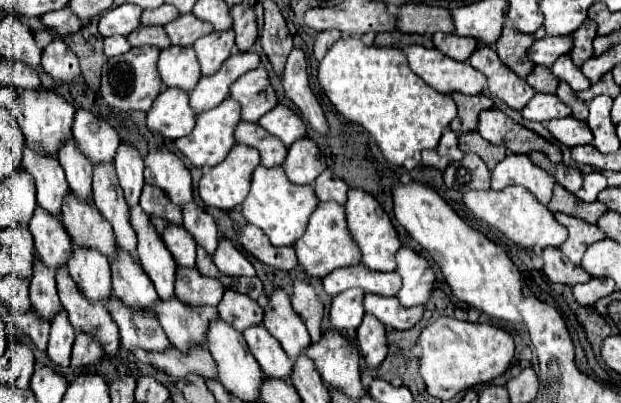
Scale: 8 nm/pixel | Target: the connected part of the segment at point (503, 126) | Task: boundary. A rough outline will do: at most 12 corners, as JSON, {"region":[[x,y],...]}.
{"region":[[500,109],[480,113],[480,135],[516,153],[562,161],[560,145],[514,123]]}

